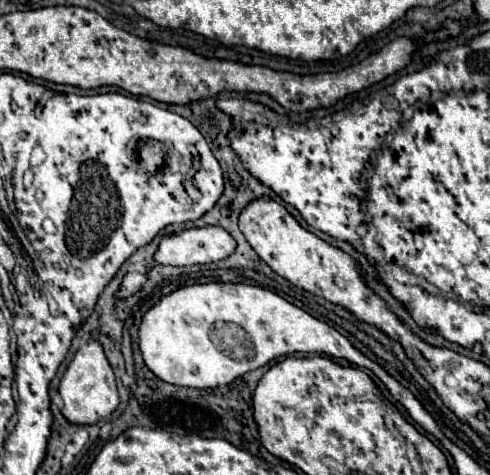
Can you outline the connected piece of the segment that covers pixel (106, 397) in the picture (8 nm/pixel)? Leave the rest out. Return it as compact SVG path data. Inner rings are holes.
M86 342L84 346L80 346L80 350L72 358L70 366L66 368L66 372L60 380L58 392L64 400L62 416L70 424L90 426L90 424L96 424L98 420L110 416L116 410L120 400L118 400L118 390L116 390L116 382L114 382L114 372L104 356L100 342Z

